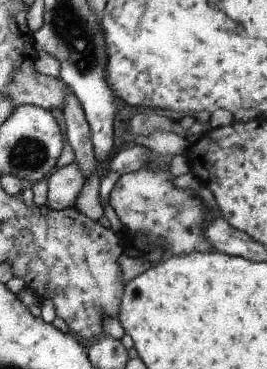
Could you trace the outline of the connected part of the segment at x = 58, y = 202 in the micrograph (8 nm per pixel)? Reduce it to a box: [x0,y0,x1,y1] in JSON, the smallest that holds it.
[47,162,85,211]

